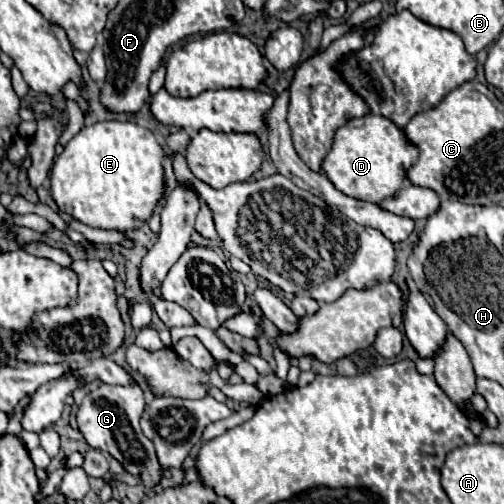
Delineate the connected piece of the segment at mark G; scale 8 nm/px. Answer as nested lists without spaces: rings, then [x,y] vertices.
[[[137,382],[127,386],[99,384],[99,388],[91,390],[83,398],[77,412],[77,424],[91,448],[109,452],[125,468],[125,472],[137,476],[141,484],[149,490],[161,482],[163,468],[159,466],[153,442],[145,438],[145,434],[139,428],[141,414],[143,414],[143,392],[137,386]]]

